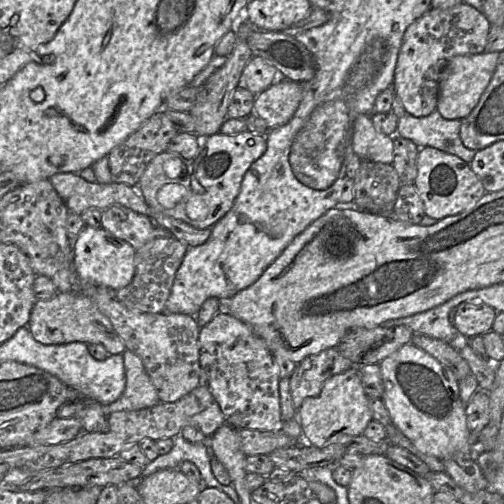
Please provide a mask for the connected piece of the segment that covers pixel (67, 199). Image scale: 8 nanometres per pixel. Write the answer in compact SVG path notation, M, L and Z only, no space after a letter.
M58 173L50 178L52 185L67 205L69 212L78 215L96 207L106 209L113 204L121 204L137 213L152 217L149 206L138 185L112 182L101 184L89 182L78 173Z

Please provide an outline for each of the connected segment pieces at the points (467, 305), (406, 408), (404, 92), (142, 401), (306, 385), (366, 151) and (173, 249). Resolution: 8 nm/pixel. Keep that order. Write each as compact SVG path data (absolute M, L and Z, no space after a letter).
M482 300L463 301L455 308L453 325L464 337L482 336L492 330L496 314Z
M412 343L404 344L380 363L384 402L392 424L424 454L444 460L457 452L472 454L465 407L453 372Z
M462 2L449 9L430 8L406 29L396 63L393 89L407 113L425 117L437 109L441 71L451 58L485 51L491 24L484 13Z
M124 351L126 385L122 395L110 404L102 405L106 416L117 411L139 410L154 406L160 402L142 359L134 351Z
M336 347L305 357L290 377L293 405L298 409L305 398L318 396L326 380L353 367L354 363L340 354Z
M359 115L354 122L353 150L362 160L392 164L394 139L375 128L371 115Z
M156 237L136 251L135 275L129 285L118 290L111 290L114 296L125 306L145 312L160 313L165 311L165 304L189 245L176 237Z

